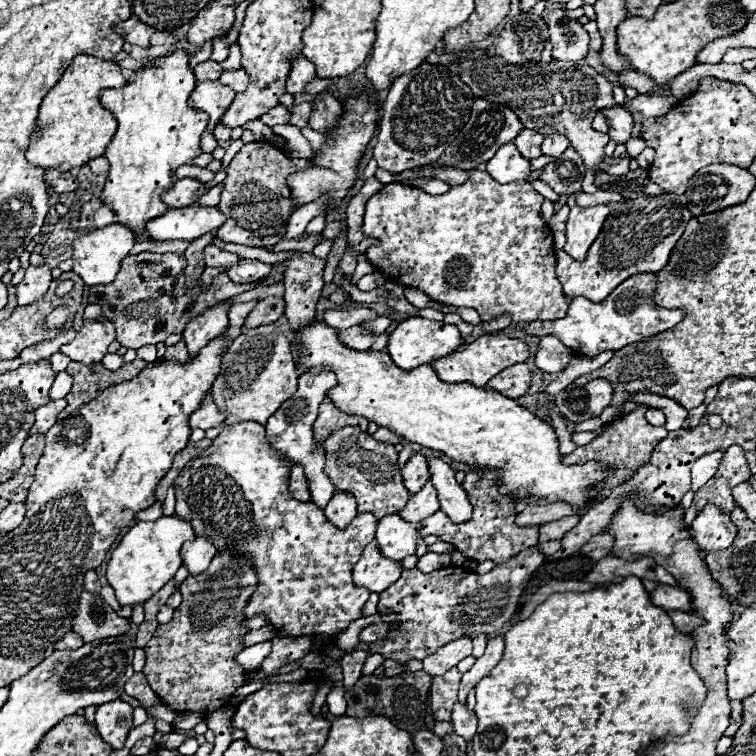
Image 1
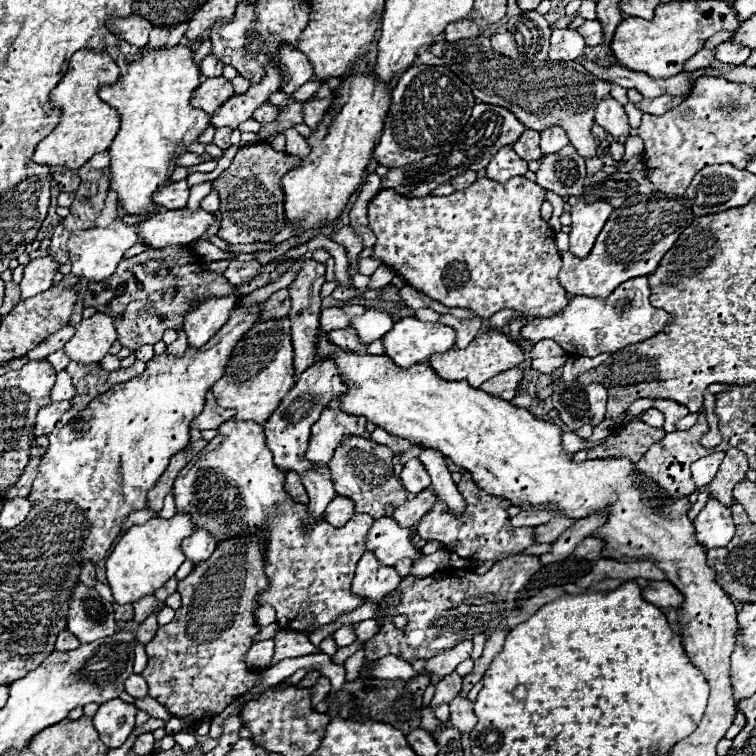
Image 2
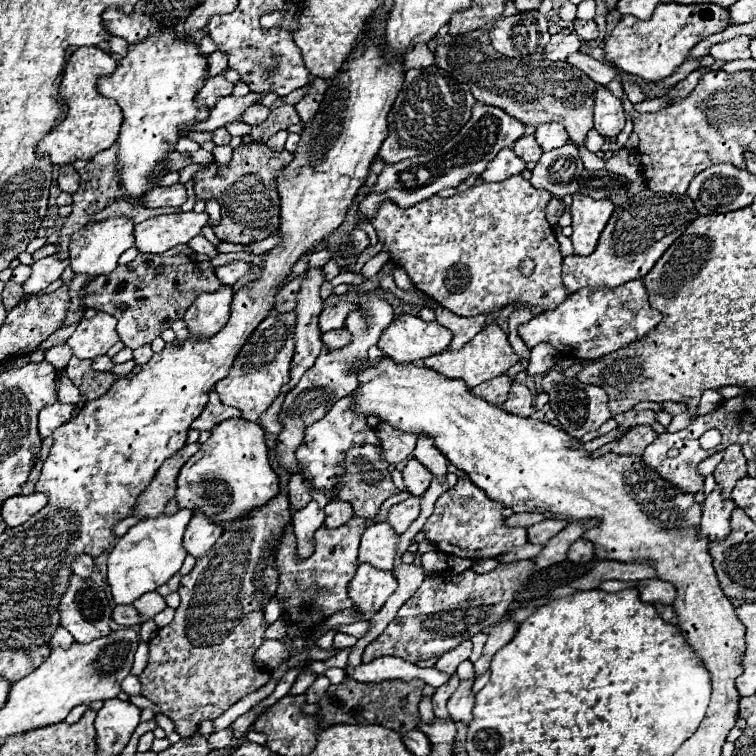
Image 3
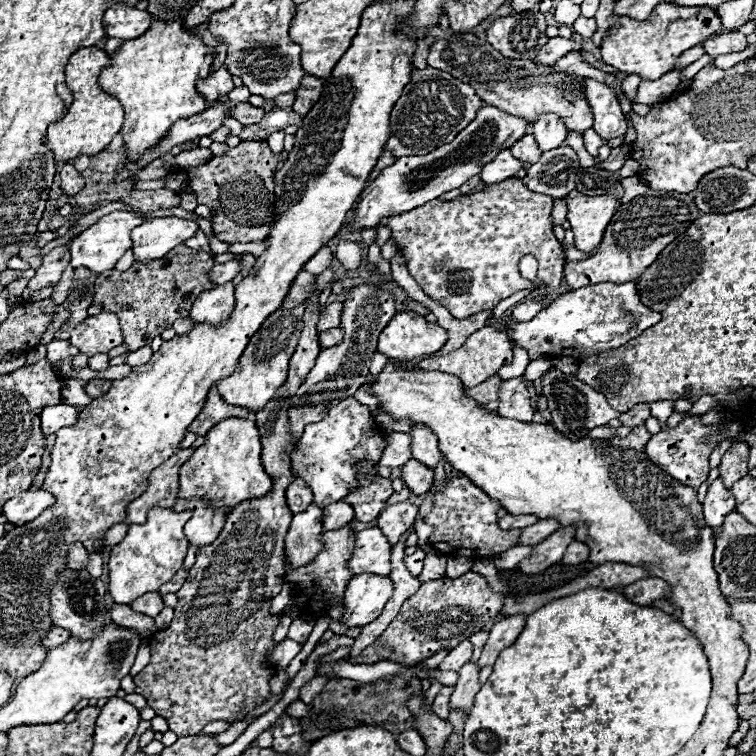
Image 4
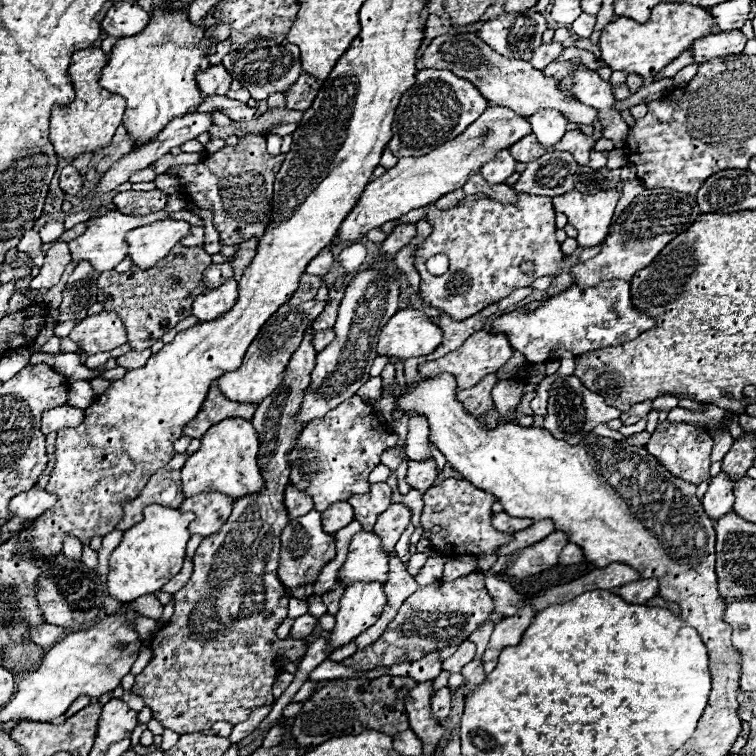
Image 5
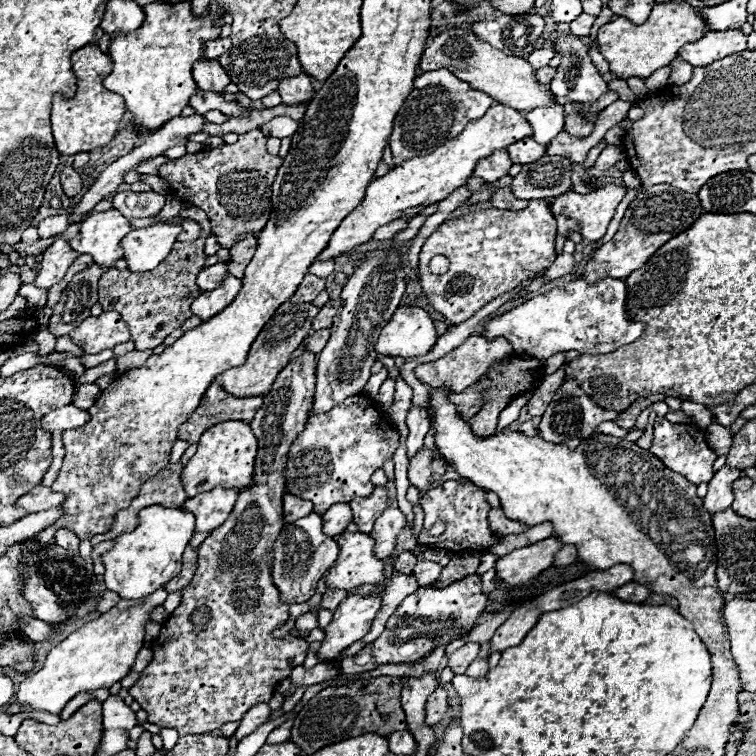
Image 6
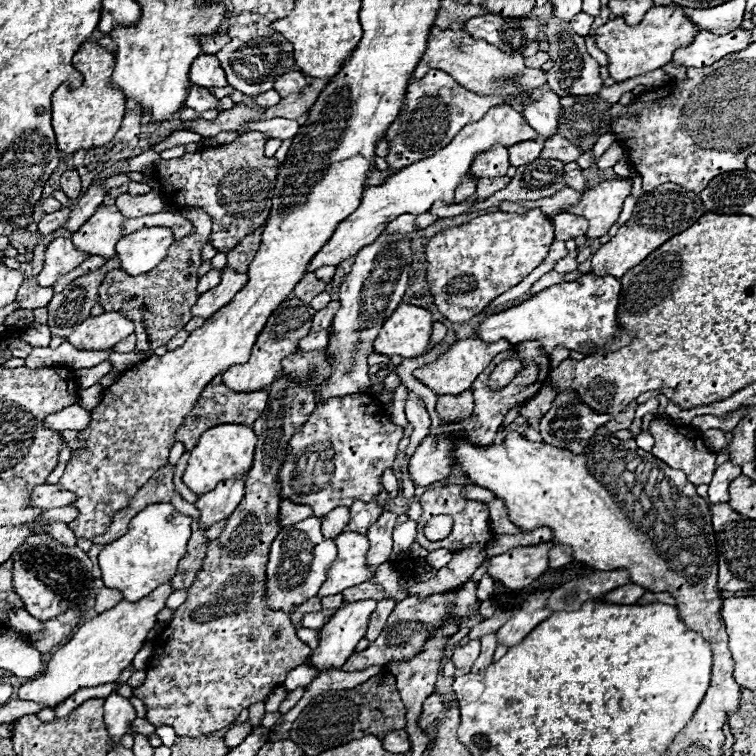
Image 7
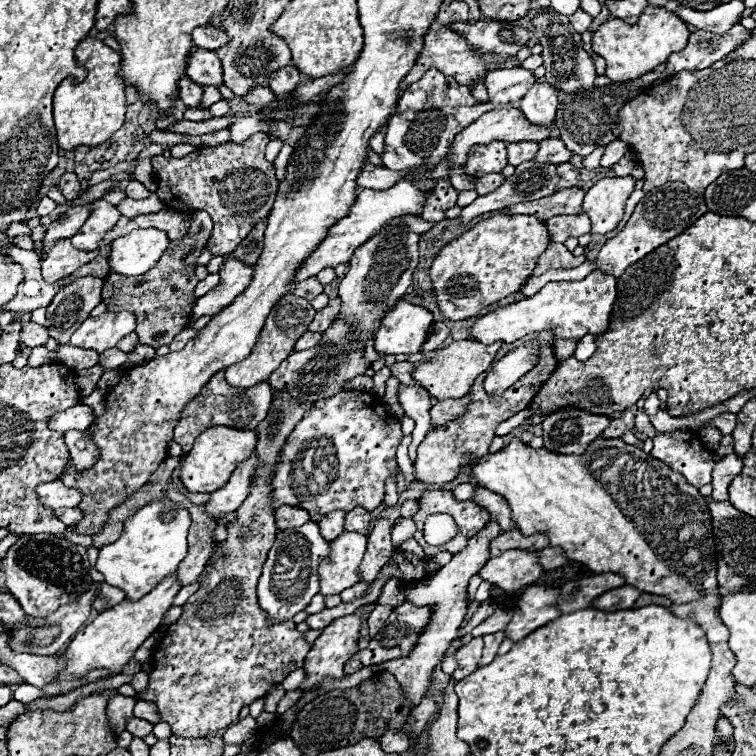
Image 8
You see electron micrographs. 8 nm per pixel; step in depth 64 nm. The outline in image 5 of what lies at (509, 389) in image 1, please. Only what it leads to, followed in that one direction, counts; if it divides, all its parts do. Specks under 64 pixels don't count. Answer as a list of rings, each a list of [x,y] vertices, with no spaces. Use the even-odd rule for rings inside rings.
[[[496,374],[482,378],[476,386],[468,388],[468,390],[458,390],[458,400],[464,404],[464,408],[476,416],[486,414],[488,410],[494,408],[494,400],[492,400],[492,388],[498,382]]]

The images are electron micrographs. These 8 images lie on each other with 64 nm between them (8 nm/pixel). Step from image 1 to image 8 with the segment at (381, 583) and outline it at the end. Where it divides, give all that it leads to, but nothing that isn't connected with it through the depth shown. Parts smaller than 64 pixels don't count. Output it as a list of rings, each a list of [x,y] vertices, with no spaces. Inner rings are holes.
[[[358,608],[356,612],[348,614],[348,616],[340,616],[336,618],[332,624],[328,624],[322,634],[316,638],[312,650],[306,656],[304,662],[304,670],[308,672],[308,678],[302,682],[302,690],[310,690],[312,686],[316,686],[322,678],[340,678],[344,676],[344,664],[352,658],[352,654],[356,654],[358,650],[358,638],[360,638],[360,630],[362,630],[362,620],[364,620],[364,608]]]

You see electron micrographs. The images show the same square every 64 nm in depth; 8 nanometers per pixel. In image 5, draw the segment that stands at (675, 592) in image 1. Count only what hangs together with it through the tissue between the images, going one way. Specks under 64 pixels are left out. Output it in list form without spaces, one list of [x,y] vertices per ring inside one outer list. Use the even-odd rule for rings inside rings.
[[[648,578],[648,580],[638,580],[622,586],[618,594],[630,604],[646,604],[650,598],[658,596],[658,588],[660,588],[660,582],[656,578]]]

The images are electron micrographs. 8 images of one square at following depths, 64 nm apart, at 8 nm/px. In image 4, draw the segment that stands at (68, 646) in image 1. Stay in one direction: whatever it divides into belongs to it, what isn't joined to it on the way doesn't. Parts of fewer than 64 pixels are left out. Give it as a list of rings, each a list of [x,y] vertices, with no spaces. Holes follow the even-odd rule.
[[[52,626],[50,632],[46,634],[46,638],[44,638],[42,642],[44,642],[46,648],[54,648],[54,646],[62,646],[62,644],[66,644],[70,636],[72,636],[72,634],[70,634],[68,630],[58,628],[58,626]]]

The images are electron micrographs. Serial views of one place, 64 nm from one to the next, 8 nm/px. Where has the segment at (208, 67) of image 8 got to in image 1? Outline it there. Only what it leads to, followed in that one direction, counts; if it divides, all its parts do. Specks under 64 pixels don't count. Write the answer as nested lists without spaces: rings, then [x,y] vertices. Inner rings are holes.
[[[218,80],[216,82],[202,82],[190,94],[188,106],[202,110],[210,116],[210,124],[208,124],[207,129],[209,132],[213,132],[218,120],[224,116],[224,112],[232,104],[234,96],[236,94],[232,94],[232,90],[228,90],[228,86],[220,84]]]

